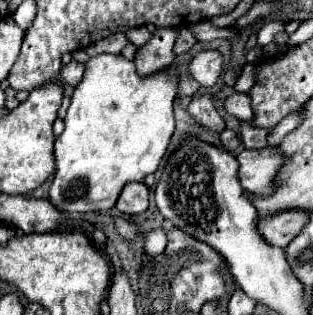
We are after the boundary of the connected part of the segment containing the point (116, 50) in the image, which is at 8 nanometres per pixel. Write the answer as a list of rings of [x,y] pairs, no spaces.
[[[116,32],[116,34],[108,36],[102,43],[101,40],[94,43],[99,43],[99,54],[101,54],[101,50],[106,53],[119,54],[126,44],[130,44],[128,38],[122,32]]]

